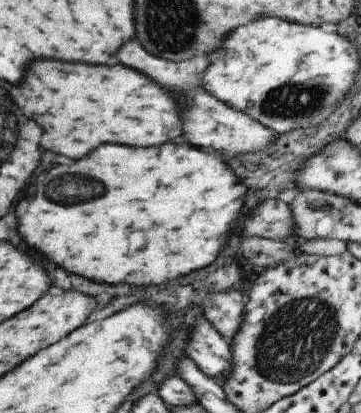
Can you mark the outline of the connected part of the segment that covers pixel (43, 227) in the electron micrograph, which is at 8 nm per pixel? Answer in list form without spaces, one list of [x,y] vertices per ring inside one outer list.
[[[165,143],[151,149],[101,145],[75,165],[59,165],[47,173],[39,173],[37,191],[33,187],[31,197],[21,199],[17,205],[17,221],[19,233],[29,247],[41,251],[57,265],[61,263],[73,275],[95,277],[95,281],[111,285],[161,285],[203,269],[217,259],[219,249],[225,247],[237,223],[245,191],[245,185],[235,179],[221,157],[189,143]]]

